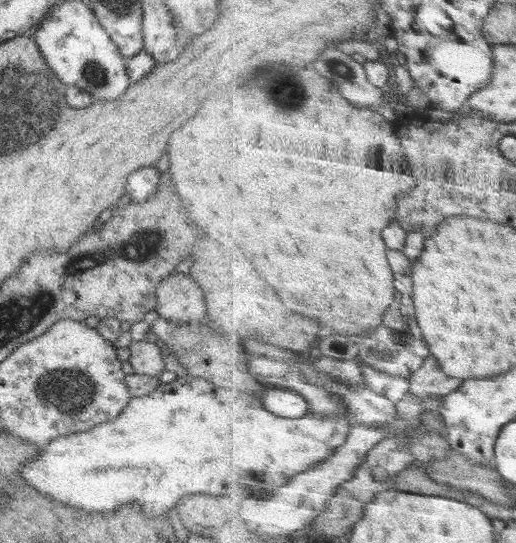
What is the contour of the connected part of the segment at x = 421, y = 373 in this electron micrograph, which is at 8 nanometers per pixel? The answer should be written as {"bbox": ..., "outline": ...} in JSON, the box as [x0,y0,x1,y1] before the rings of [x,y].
{"bbox":[411,356,465,397],"outline":[[[436,356],[429,357],[425,364],[411,377],[411,393],[418,397],[447,396],[458,391],[465,380],[450,377]]]}

